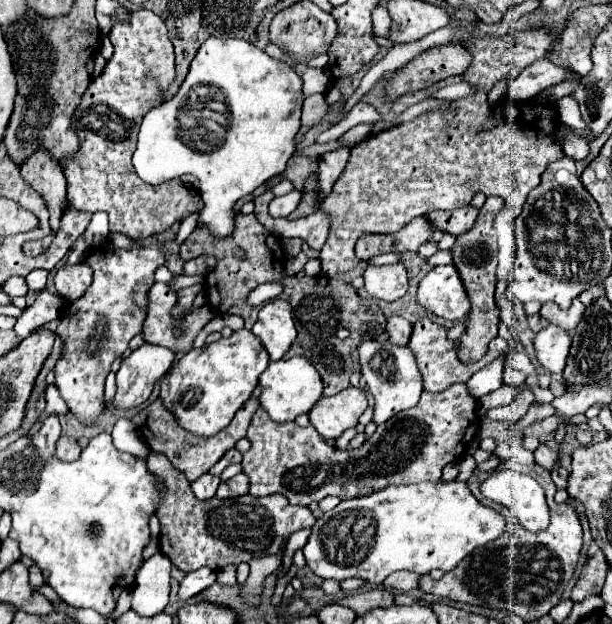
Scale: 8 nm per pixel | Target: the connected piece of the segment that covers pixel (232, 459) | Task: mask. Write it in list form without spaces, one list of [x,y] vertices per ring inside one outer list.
[[[230,449],[230,451],[228,451],[228,453],[226,453],[226,455],[212,467],[212,469],[210,469],[210,473],[212,473],[212,475],[220,475],[228,465],[232,465],[232,463],[240,463],[240,461],[242,461],[242,455],[240,455],[236,449]]]

